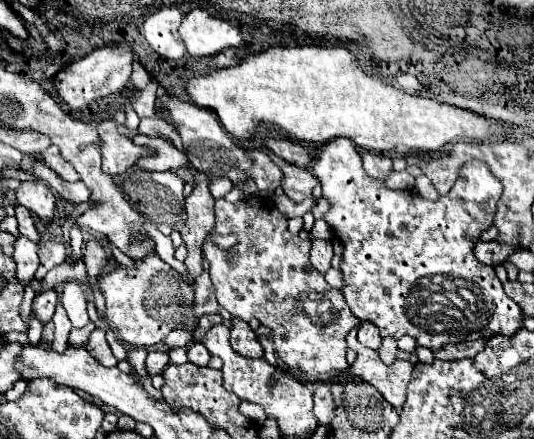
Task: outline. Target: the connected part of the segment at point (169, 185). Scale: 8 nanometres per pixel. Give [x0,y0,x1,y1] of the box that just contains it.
[120,168,186,236]

